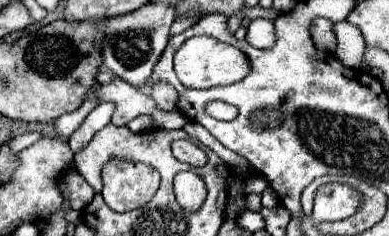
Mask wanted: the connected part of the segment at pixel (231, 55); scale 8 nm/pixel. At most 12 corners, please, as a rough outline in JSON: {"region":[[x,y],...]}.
{"region":[[190,38],[174,54],[186,88],[228,86],[248,58],[214,38]]}

